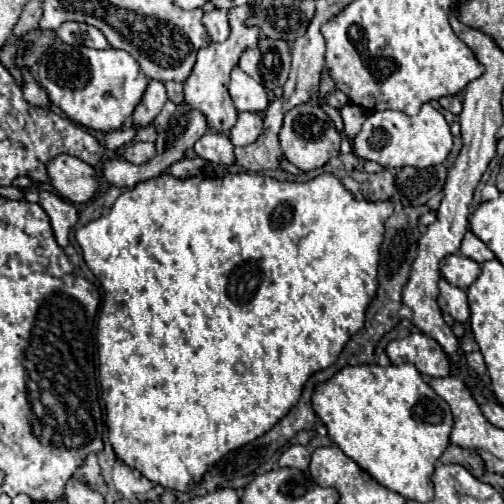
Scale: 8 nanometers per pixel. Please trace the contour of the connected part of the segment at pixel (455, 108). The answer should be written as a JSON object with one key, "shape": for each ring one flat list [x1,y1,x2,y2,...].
{"shape":[[444,96,444,98,440,98,438,102,442,104,444,110,448,110,448,112,452,112,452,114,460,114,460,112,462,112,462,102,460,102,458,96]]}

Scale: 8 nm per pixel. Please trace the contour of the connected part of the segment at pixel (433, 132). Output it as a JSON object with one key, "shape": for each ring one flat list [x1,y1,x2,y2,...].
{"shape":[[424,104,420,112,412,118,398,110,384,110,372,112,366,122,362,124,360,134,354,138,354,154,362,160,374,160,388,168,428,168,434,164,442,164,450,154,454,138,450,134,450,124,446,122,444,114,438,112,432,104]]}

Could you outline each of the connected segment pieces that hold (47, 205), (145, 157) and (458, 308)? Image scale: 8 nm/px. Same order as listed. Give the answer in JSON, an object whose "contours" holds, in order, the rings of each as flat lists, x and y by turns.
{"contours":[[[40,192,38,204,50,216,50,222,52,222,52,228,54,228,58,244,62,248,66,248,68,242,70,242,70,230,78,220,76,208,70,202,62,200,58,194,52,194,52,192]],[[136,142,136,144,130,144,126,150,124,150,124,158,132,164,144,164,148,162,150,158,154,158,154,144,150,142]],[[440,278,438,286,440,286,440,298,438,298,440,308,448,312,456,322,466,322,470,318,466,292,456,286,450,286,444,278]]]}

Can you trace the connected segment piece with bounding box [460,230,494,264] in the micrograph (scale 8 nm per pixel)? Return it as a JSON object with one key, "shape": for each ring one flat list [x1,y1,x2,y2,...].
{"shape":[[470,230,466,232,466,236,464,236,464,240,462,240,460,252,462,252,464,256,476,260,478,264,484,264,486,260,492,260,492,258,494,258,492,250,488,250,488,246,486,246,480,238,476,238]]}

